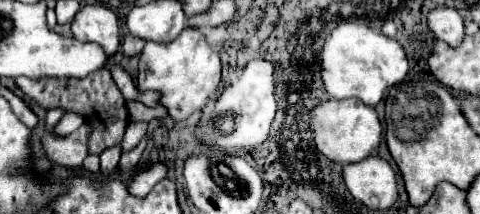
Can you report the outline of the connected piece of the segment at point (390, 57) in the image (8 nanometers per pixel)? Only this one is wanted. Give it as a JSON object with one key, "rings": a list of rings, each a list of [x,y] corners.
{"rings":[[[340,23],[324,43],[322,79],[334,99],[362,99],[366,105],[378,105],[386,91],[408,75],[408,57],[396,39],[390,39],[362,23]]]}

